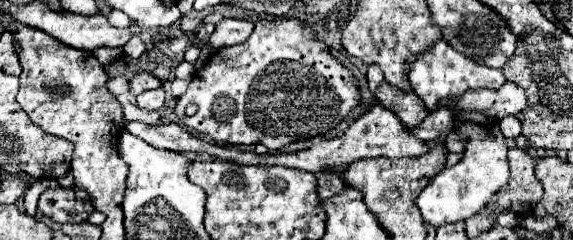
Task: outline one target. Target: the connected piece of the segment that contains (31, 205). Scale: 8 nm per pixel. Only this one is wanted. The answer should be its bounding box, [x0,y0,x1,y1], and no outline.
[23,179,59,215]

